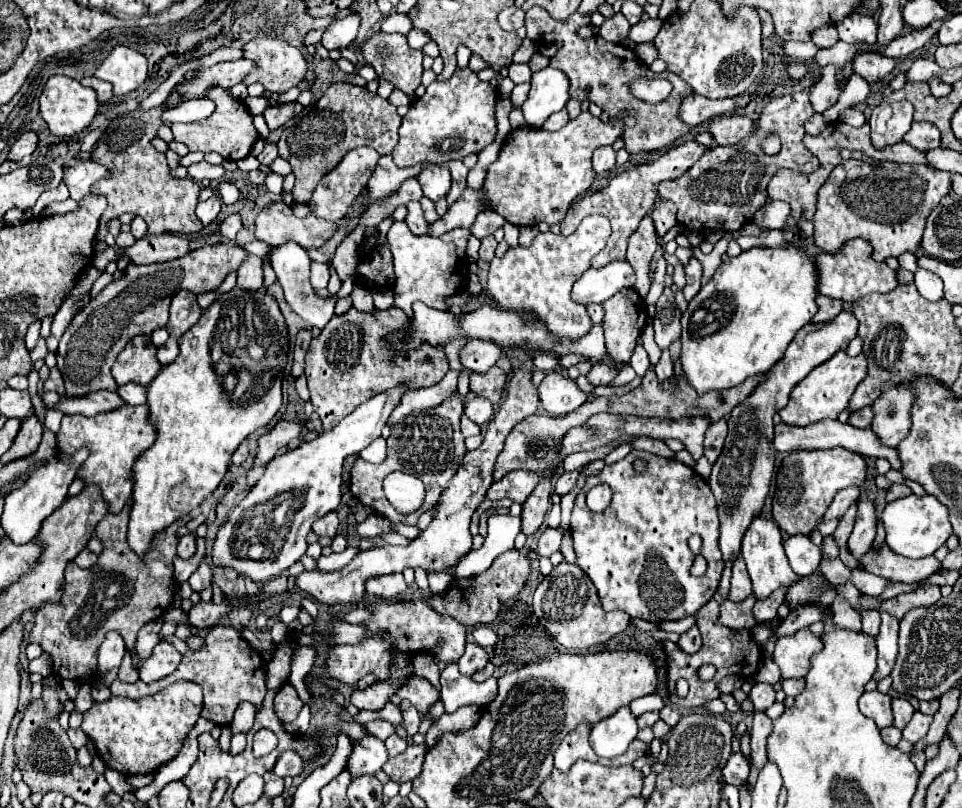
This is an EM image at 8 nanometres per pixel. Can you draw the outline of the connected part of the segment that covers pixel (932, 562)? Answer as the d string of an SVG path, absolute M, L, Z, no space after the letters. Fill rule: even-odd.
M882 543L880 549L872 549L866 555L862 555L858 563L864 571L872 575L900 583L914 583L926 579L940 569L940 561L936 561L936 557L932 555L924 559L906 559L890 551L886 543Z

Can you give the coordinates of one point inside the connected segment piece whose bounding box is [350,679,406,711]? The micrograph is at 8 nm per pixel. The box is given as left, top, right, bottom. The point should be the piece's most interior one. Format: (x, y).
(376, 696)

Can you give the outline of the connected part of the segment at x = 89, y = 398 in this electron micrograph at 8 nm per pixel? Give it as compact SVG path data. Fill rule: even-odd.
M94 391L90 395L82 395L82 397L62 397L54 409L62 411L64 415L74 415L74 413L82 413L86 417L92 417L92 415L98 415L98 413L106 413L106 411L112 411L116 407L124 405L124 401L112 393L112 391Z

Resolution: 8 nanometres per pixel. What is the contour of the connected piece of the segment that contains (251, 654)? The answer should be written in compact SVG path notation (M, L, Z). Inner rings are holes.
M214 625L212 629L208 629L206 637L204 637L204 645L198 651L186 651L182 655L182 661L178 665L178 669L174 673L170 673L168 677L154 681L154 683L122 683L122 681L114 681L110 685L112 695L118 697L128 697L128 699L140 699L146 695L154 695L160 689L172 685L174 681L180 679L188 679L198 683L204 689L204 711L202 717L214 721L220 727L230 725L232 715L238 707L238 703L248 701L256 707L256 711L262 709L262 701L266 695L266 669L264 669L264 659L260 653L256 653L250 643L246 639L242 639L240 631L236 631L234 627L226 627L226 625Z

